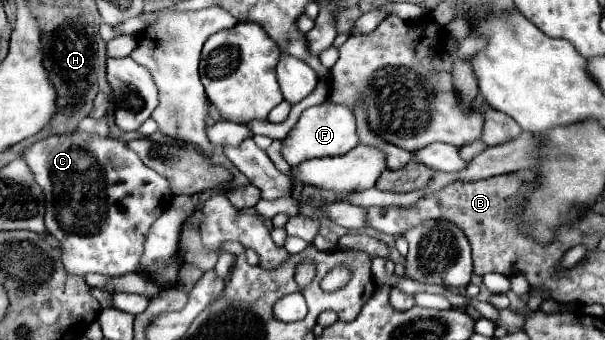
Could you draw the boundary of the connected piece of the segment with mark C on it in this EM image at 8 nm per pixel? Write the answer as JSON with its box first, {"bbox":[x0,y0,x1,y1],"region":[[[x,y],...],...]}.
{"bbox":[24,131,172,277],"region":[[[74,131],[70,135],[50,135],[52,139],[40,139],[36,141],[34,145],[30,145],[26,151],[24,151],[24,161],[28,163],[28,167],[32,169],[34,173],[34,179],[36,183],[42,187],[44,191],[44,197],[46,197],[46,231],[50,235],[54,235],[58,241],[60,241],[60,247],[62,247],[62,263],[64,263],[64,269],[68,275],[78,275],[78,277],[86,277],[88,273],[102,273],[102,275],[108,275],[108,277],[122,277],[122,275],[128,275],[128,273],[134,273],[138,267],[140,267],[140,259],[142,259],[142,253],[144,253],[144,241],[146,241],[146,235],[152,227],[152,223],[170,207],[172,203],[172,191],[170,191],[170,185],[168,181],[158,175],[156,171],[152,171],[150,167],[146,167],[140,157],[130,151],[126,147],[126,143],[118,141],[118,139],[112,139],[112,137],[90,137],[88,133],[80,133],[80,131]]]}

